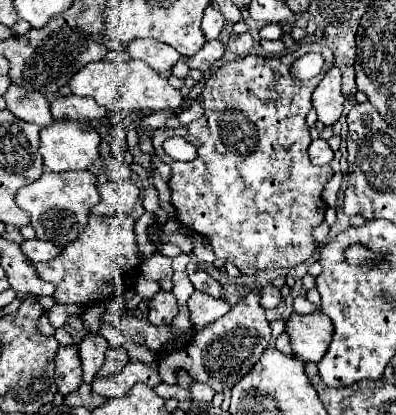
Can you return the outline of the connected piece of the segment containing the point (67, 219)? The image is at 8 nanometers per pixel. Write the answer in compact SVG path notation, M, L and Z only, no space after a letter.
M80 170L80 172L44 172L36 182L24 186L18 190L18 196L16 196L16 204L30 214L30 226L36 230L36 238L40 240L46 240L46 242L52 242L60 248L64 248L64 244L76 240L80 236L80 232L84 232L86 224L88 224L88 214L90 214L90 208L94 204L100 202L100 196L98 196L98 190L96 190L96 176L90 172L90 170Z

